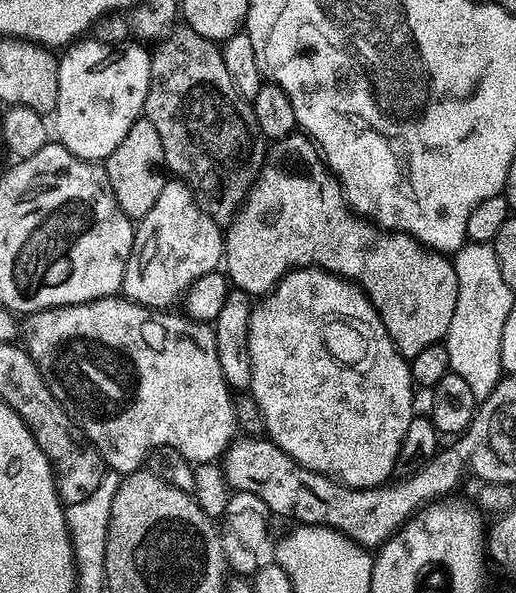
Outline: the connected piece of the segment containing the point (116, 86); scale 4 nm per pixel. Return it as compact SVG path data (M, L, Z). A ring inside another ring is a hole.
M95 40L84 41L69 45L58 58L54 138L74 156L99 163L107 160L110 152L122 144L126 132L130 132L130 124L142 116L150 88L152 56L136 40L118 46Z

